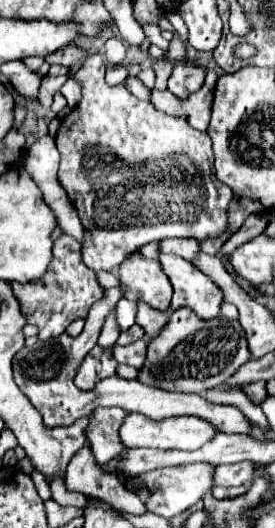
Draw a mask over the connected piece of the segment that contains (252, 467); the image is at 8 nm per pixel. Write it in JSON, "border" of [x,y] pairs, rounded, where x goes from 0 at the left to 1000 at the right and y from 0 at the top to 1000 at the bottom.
{"border":[[[927,875],[804,879],[782,886],[782,920],[884,920],[935,902],[942,883]]]}

